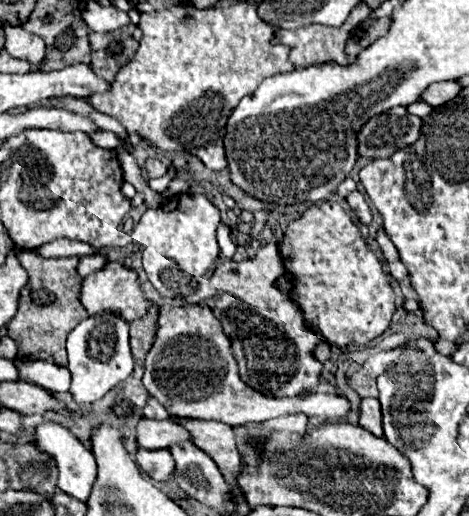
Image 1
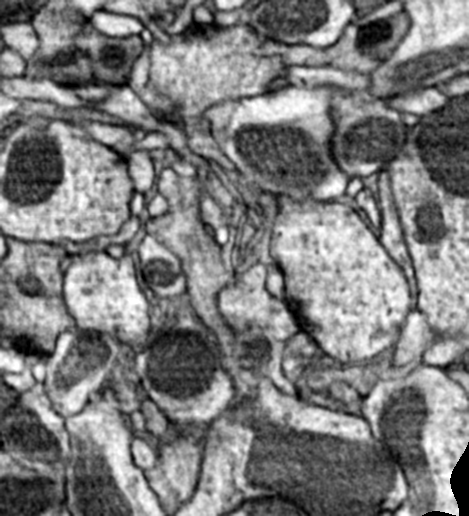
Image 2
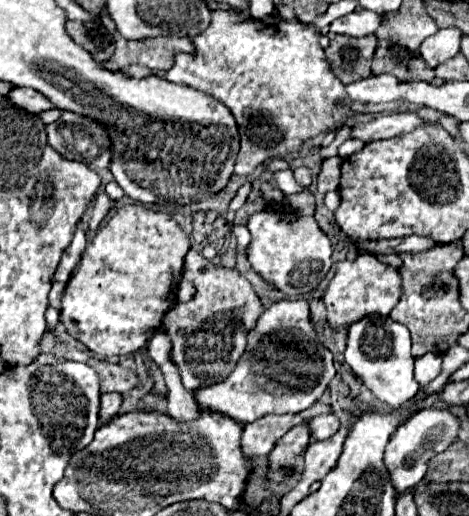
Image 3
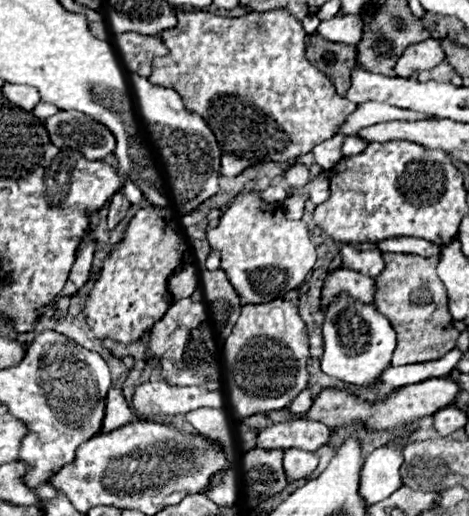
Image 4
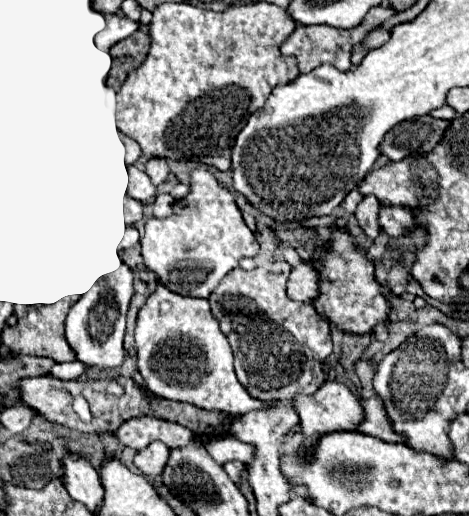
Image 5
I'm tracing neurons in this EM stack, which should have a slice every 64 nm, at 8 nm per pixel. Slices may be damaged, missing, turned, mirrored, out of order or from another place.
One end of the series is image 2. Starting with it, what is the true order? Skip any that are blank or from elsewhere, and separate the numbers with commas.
2, 3, 1, 4, 5

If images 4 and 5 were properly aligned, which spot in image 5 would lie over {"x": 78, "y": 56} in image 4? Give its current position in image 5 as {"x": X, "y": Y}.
{"x": 404, "y": 60}

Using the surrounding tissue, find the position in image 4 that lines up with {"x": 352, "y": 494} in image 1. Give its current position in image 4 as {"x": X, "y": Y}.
{"x": 142, "y": 483}

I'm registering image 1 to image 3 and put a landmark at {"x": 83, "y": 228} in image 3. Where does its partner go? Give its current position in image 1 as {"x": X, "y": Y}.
{"x": 377, "y": 222}

